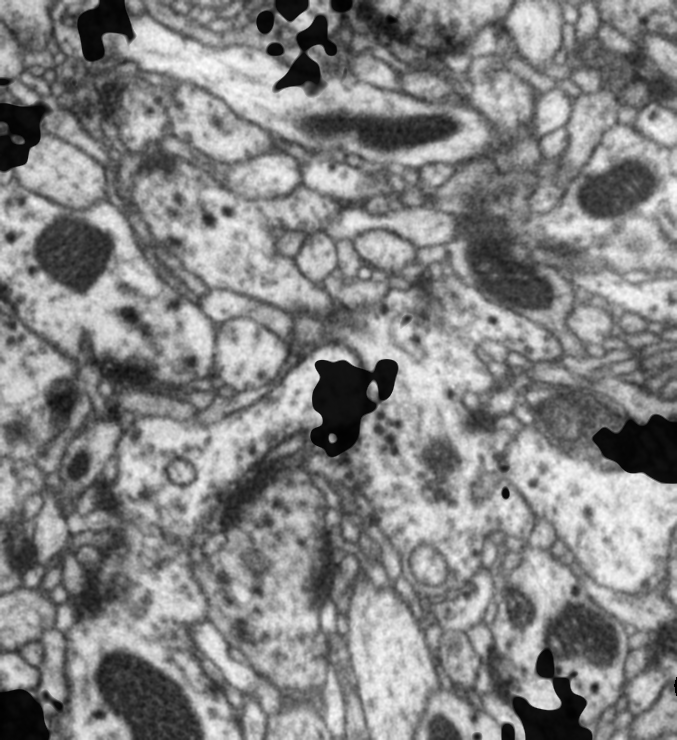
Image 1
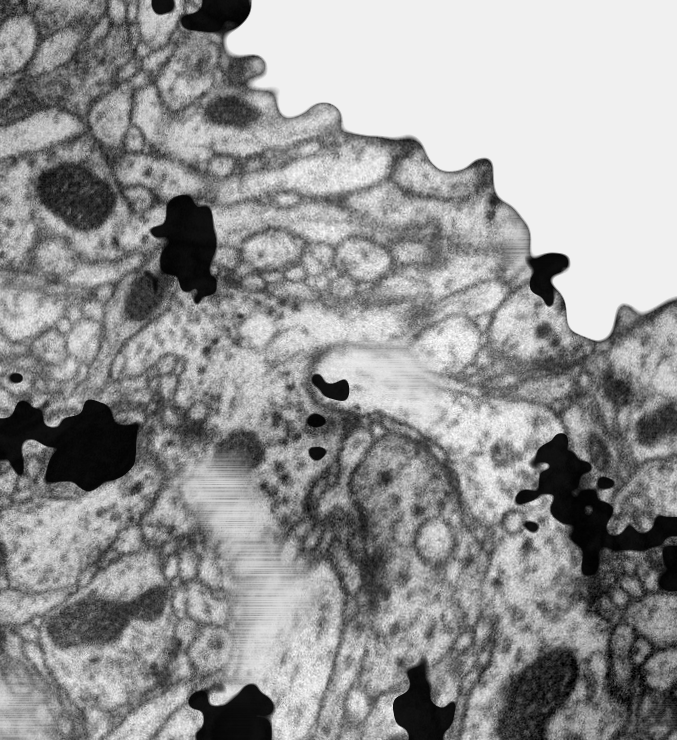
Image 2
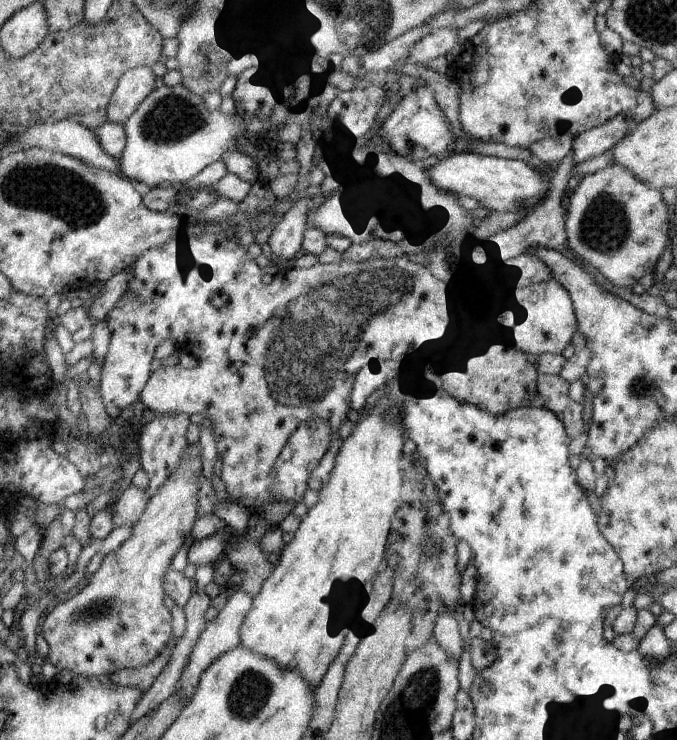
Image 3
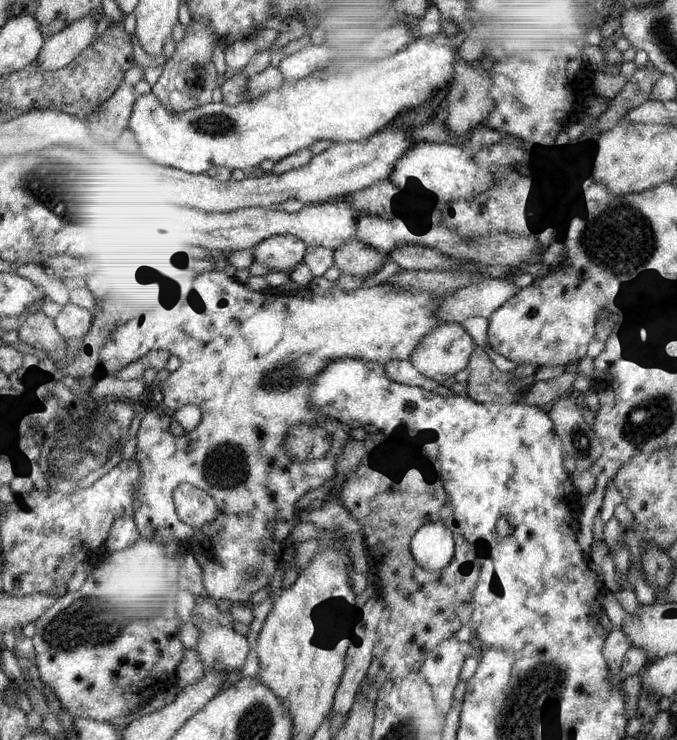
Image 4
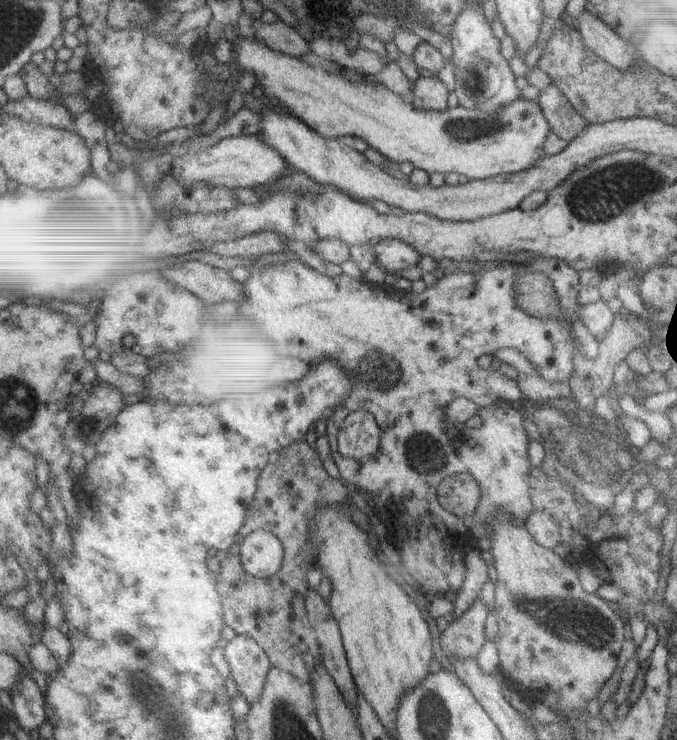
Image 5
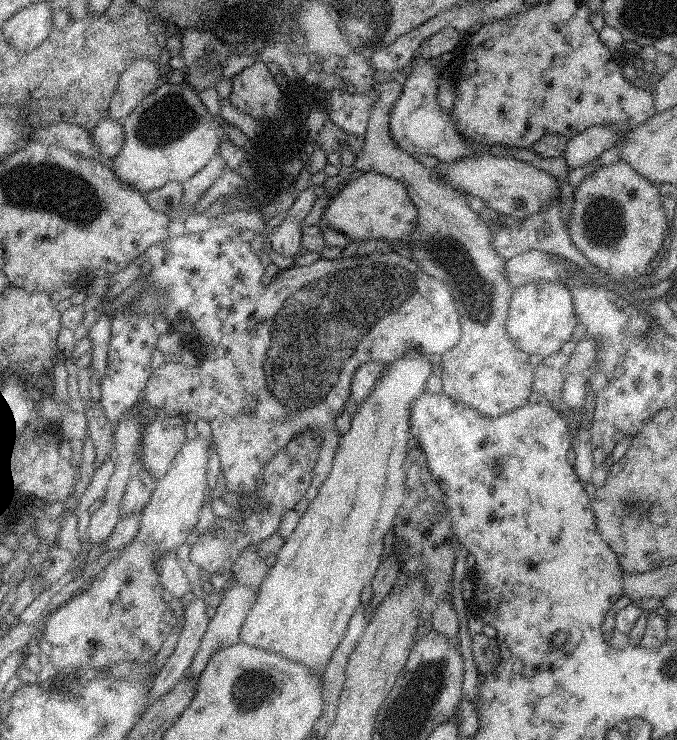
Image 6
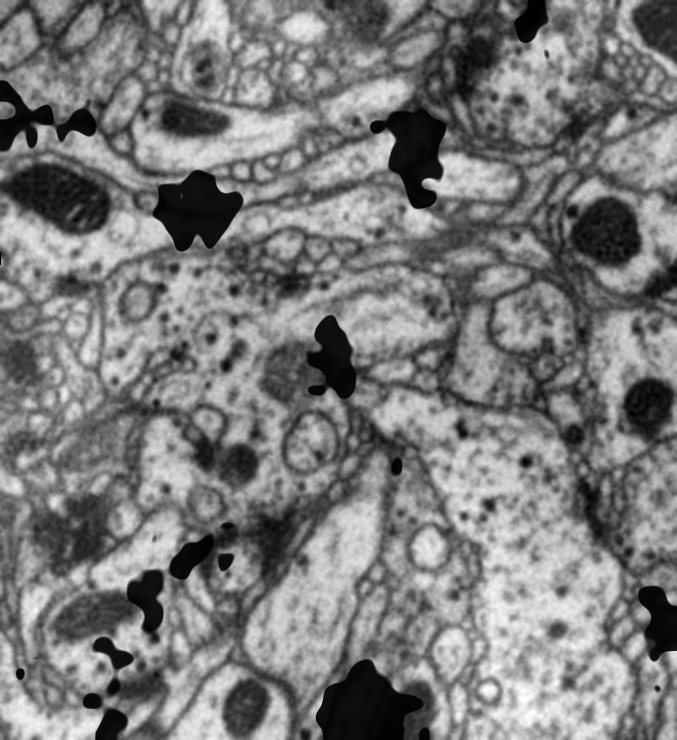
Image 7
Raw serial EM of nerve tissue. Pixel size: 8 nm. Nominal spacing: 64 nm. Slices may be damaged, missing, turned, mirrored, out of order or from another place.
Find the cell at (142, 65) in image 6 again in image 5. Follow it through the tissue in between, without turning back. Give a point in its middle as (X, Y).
(563, 121)

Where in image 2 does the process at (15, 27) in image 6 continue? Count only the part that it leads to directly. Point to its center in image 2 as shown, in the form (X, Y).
(11, 49)

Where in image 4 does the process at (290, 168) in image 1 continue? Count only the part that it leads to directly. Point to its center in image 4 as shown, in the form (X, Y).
(445, 172)

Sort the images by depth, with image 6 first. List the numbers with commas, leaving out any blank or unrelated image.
6, 3, 7, 5, 4, 2, 1

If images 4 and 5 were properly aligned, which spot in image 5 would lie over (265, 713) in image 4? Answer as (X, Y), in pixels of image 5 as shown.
(427, 712)

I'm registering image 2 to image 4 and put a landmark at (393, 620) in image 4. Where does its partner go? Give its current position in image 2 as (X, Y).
(391, 623)

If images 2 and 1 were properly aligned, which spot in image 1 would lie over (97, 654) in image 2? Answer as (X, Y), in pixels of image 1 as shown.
(570, 665)

